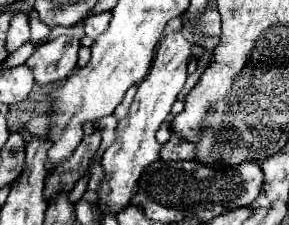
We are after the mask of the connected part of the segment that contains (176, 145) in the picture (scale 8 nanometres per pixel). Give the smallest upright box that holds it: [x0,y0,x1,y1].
[160,128,196,160]

